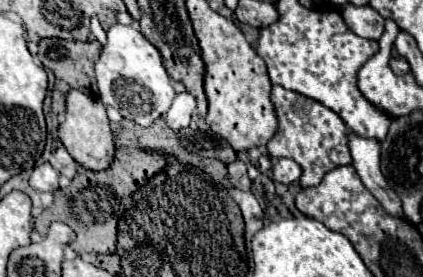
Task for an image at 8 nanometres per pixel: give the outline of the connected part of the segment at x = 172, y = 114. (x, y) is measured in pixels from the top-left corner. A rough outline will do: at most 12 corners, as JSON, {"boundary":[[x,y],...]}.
{"boundary":[[188,92],[174,98],[166,122],[176,132],[190,124],[196,100]]}

